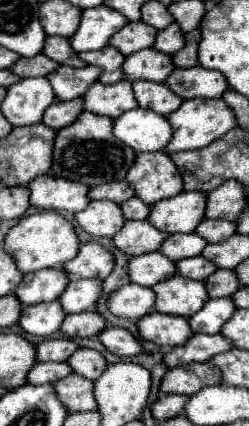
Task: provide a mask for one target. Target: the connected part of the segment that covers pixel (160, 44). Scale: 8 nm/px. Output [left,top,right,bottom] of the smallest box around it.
[154,22,184,54]

